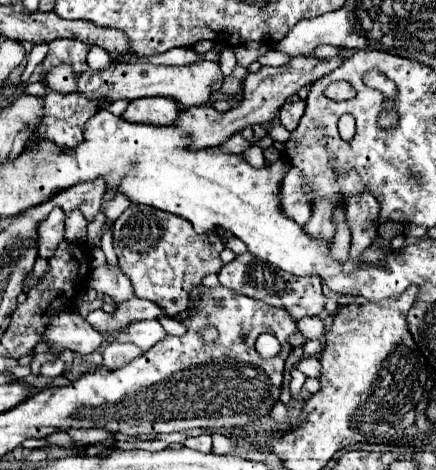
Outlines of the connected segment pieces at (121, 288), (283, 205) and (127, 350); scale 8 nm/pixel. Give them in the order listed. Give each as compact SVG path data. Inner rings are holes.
M104 262L102 266L96 266L92 270L90 286L96 292L108 294L110 298L114 298L114 302L124 302L124 300L134 296L132 286L128 282L128 276L120 270L120 266L114 266L108 262Z
M290 168L290 172L282 178L278 200L280 210L298 226L304 228L310 222L312 206L304 196L304 182L300 180L300 172L296 172L296 168Z
M108 344L102 354L102 366L108 370L118 370L132 362L138 354L142 354L142 350L134 344Z

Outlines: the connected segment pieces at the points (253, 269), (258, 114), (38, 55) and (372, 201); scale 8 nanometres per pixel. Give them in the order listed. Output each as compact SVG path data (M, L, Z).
M250 252L238 254L230 264L226 264L220 270L218 278L220 278L222 286L232 288L234 292L246 294L250 298L266 300L266 304L270 304L270 306L286 308L288 312L292 312L292 316L296 320L300 320L302 316L310 316L310 314L322 312L322 308L326 304L326 298L322 294L322 286L320 286L320 278L318 276L294 276L294 274L284 272L284 270L272 266L272 264L264 264L264 262L256 260Z
M340 50L340 54L336 56L336 60L316 60L314 56L298 56L292 58L286 66L280 68L272 68L272 66L262 66L258 72L250 72L244 80L244 98L238 106L230 108L228 112L220 114L216 112L212 106L196 106L196 108L188 108L184 110L178 120L176 120L176 128L184 130L190 136L190 150L202 150L202 148L212 148L222 144L224 140L228 140L228 136L240 132L246 126L254 126L254 124L264 124L270 122L280 106L294 96L304 84L310 84L322 76L326 76L328 72L332 72L334 68L340 66L340 60L344 60L344 56L348 56L348 50Z
M42 42L42 44L34 44L32 52L28 54L28 64L26 64L26 70L24 70L24 74L22 74L22 84L28 84L30 76L34 74L36 66L44 60L44 56L46 56L46 44L44 44L44 42Z
M372 194L356 196L352 204L348 204L348 222L352 224L352 248L350 248L350 258L354 262L360 260L362 252L374 242L376 238L376 226L372 220L376 220L378 212L378 202Z

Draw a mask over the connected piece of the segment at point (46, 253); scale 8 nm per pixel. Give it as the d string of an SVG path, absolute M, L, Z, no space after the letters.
M54 208L48 218L44 218L38 228L36 228L36 242L38 242L38 254L42 258L50 258L56 250L56 246L60 244L60 240L64 238L64 232L62 232L62 224L64 224L64 212L62 208Z

